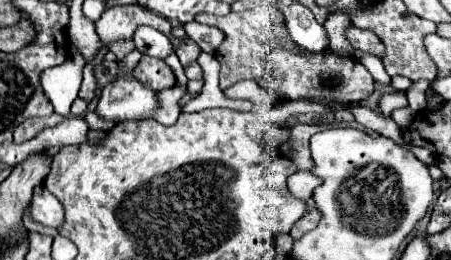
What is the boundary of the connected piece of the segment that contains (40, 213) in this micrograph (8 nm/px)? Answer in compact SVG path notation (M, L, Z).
M35 186L33 200L31 200L27 212L31 212L31 216L37 222L45 224L45 226L59 228L63 224L63 206L61 206L61 202L43 186Z

